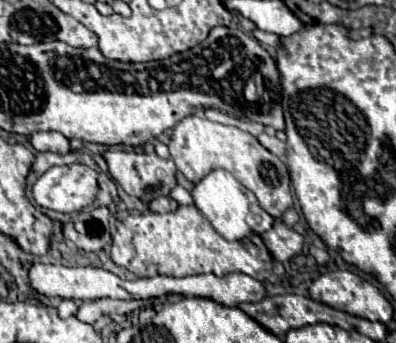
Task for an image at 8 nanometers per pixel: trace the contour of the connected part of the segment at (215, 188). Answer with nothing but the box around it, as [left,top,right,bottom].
[191,170,275,240]

